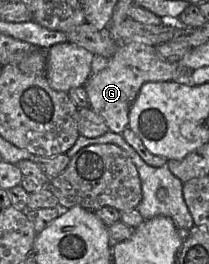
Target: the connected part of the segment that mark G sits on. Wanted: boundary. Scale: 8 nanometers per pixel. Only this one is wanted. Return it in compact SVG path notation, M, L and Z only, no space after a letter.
M137 42L119 43L119 48L99 73L92 74L84 88L90 108L102 117L109 131L121 134L129 125L129 111L141 87L150 82L171 82L182 75L178 62L164 61L155 47Z

